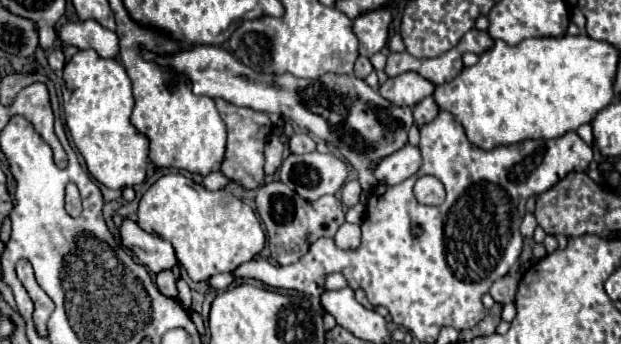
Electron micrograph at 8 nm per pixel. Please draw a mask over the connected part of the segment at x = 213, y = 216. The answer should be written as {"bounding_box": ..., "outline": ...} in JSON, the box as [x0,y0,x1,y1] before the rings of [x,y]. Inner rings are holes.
{"bounding_box":[138,174,266,282],"outline":[[[166,174],[146,190],[146,194],[140,198],[138,204],[138,226],[150,234],[168,240],[174,246],[180,266],[186,268],[186,272],[194,282],[206,282],[214,274],[234,272],[236,266],[254,260],[262,252],[266,242],[258,216],[248,204],[244,204],[240,198],[224,190],[216,192],[204,190],[200,184],[194,184],[190,178],[182,174]]]}

